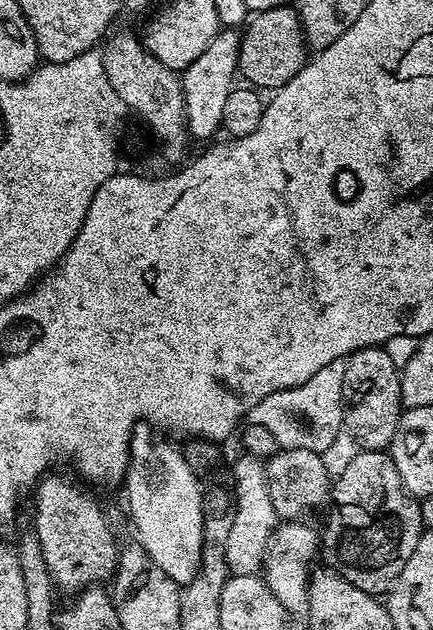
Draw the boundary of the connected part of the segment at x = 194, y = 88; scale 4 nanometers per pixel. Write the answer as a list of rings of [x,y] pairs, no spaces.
[[[221,30],[194,58],[194,62],[183,69],[182,85],[184,90],[184,119],[189,137],[193,141],[208,140],[211,141],[217,131],[221,131],[224,123],[224,111],[226,110],[226,98],[231,94],[234,81],[236,80],[237,66],[240,48],[241,33],[236,30]]]

